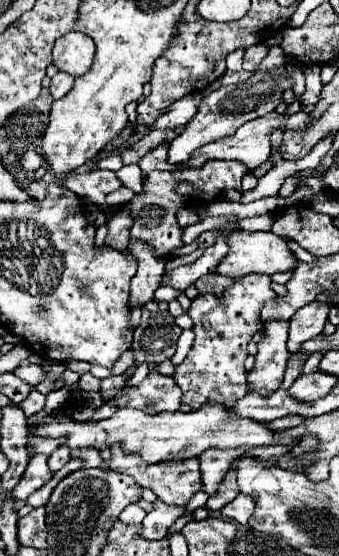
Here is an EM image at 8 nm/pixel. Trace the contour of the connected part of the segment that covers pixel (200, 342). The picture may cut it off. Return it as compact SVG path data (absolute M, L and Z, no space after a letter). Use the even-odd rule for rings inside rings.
M251 274L239 279L233 287L223 291L223 301L217 301L215 295L201 295L197 297L189 307L189 317L193 319L193 333L195 341L185 357L185 361L175 369L173 379L183 391L183 403L191 405L193 409L203 407L205 403L221 403L223 407L233 407L237 399L247 395L247 371L243 367L243 361L247 357L247 343L249 339L263 327L259 319L259 311L267 299L273 299L275 293L271 289L271 277L269 275Z

